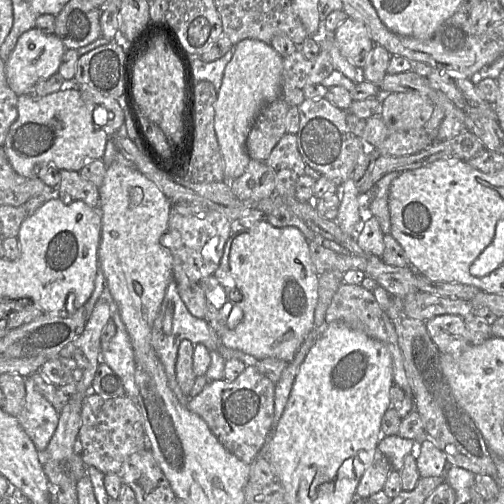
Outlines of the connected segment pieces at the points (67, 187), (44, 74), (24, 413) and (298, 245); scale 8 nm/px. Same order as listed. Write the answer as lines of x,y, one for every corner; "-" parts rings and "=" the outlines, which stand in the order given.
61,170
61,181
56,189
58,196
64,203
82,200
92,208
99,207
99,188
83,178
79,171
=
36,27
24,32
5,61
6,78
10,88
17,96
31,94
32,88
38,82
58,73
65,51
63,42
54,33
46,34
=
25,377
25,404
17,418
38,452
49,444
59,421
59,414
36,389
33,380
=
267,219
261,220
249,228
236,227
235,224
233,232
226,242
220,265
213,276
218,279
220,286
224,289
226,296
228,297
228,300
231,301
233,305
238,306
243,312
242,320
235,328
225,328
224,332
217,334
221,339
221,344
227,348
242,351
250,356
251,360
249,360
248,363
255,363
257,360
264,358
277,358
290,363
294,359
306,336
314,329
314,315
319,297
319,275
317,274
312,262
309,241
305,238
302,232
294,226
274,227
267,221

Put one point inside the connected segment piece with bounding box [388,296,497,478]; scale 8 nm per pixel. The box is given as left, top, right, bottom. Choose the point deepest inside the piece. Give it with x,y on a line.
453,431

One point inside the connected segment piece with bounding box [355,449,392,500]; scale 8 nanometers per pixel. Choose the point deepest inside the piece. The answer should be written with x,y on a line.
373,479

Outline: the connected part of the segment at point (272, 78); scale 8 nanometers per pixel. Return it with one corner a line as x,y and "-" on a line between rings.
244,39
234,48
232,59
226,65
223,80
215,103
214,129
225,164
225,181
231,183
246,170
251,157
246,149
246,140
260,111
269,103
282,96
290,107
299,106
306,99
303,89
282,87
283,57
263,41

